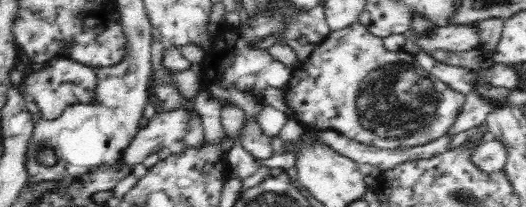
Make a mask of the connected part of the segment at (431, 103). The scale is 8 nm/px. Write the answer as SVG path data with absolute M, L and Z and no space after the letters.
M358 21L344 29L331 31L323 42L310 47L308 59L293 70L283 92L290 116L300 121L304 128L332 130L361 145L390 150L417 147L443 137L465 105L462 93L420 69L413 54L387 50L383 38L368 33Z

